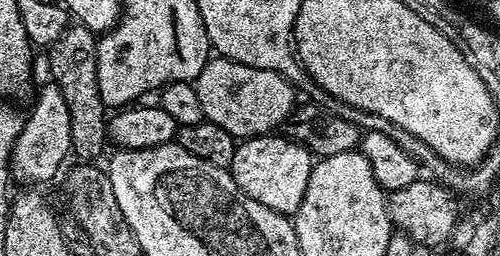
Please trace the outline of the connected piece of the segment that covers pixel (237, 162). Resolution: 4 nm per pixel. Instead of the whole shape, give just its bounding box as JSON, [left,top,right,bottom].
[229,134,313,217]

